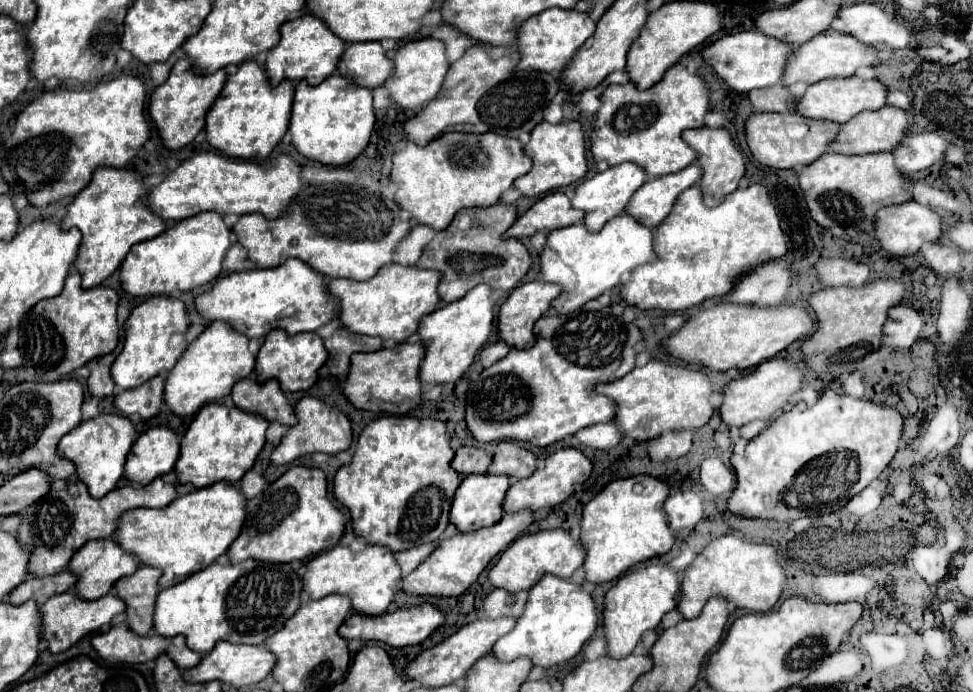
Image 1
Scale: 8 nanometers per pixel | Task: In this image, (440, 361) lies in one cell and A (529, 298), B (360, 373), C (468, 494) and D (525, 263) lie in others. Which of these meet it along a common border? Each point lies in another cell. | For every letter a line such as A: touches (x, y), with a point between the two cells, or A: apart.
A: touches (496, 321)
B: touches (421, 361)
C: apart
D: touches (471, 289)

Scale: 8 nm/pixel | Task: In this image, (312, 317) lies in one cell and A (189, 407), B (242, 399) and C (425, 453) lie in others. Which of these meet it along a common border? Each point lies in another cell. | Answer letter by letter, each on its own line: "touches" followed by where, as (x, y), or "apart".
A: touches (231, 326)
B: apart
C: apart

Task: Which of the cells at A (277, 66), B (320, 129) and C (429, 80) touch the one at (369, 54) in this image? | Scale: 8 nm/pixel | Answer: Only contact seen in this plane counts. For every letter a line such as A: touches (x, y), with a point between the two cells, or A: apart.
A: touches (341, 57)
B: touches (353, 80)
C: touches (393, 69)

